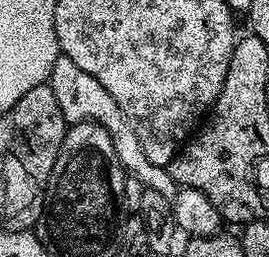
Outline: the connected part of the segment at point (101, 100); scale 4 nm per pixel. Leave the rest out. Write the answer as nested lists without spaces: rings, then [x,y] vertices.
[[[61,56],[58,60],[54,60],[54,68],[50,72],[46,85],[54,92],[54,97],[58,100],[58,108],[62,108],[65,122],[69,124],[93,122],[106,128],[106,132],[110,132],[110,140],[114,144],[114,152],[118,156],[118,160],[131,177],[137,178],[146,190],[162,192],[162,196],[166,196],[170,200],[175,196],[178,189],[176,182],[168,175],[165,167],[153,164],[146,157],[146,152],[142,149],[142,143],[138,141],[134,128],[130,128],[130,120],[126,120],[126,112],[122,112],[122,108],[118,108],[114,96],[110,96],[110,92],[106,92],[106,88],[102,88],[102,83],[94,80],[94,76],[90,76],[90,72],[78,68],[78,64],[74,64],[74,60]]]

